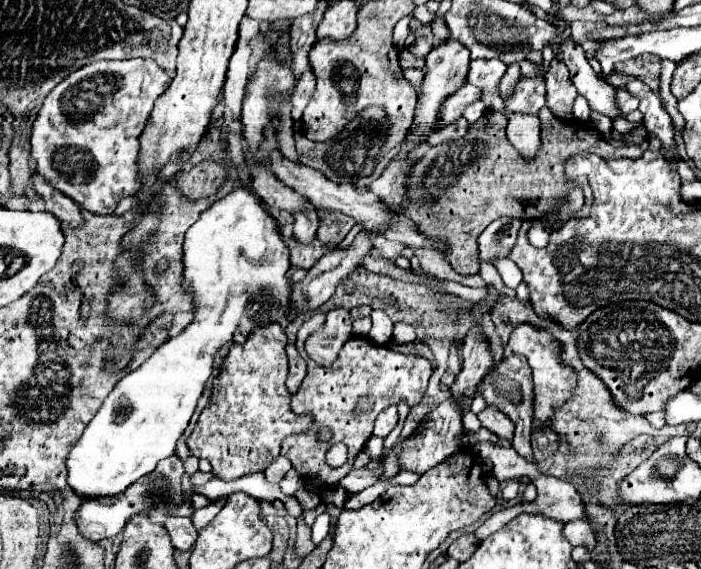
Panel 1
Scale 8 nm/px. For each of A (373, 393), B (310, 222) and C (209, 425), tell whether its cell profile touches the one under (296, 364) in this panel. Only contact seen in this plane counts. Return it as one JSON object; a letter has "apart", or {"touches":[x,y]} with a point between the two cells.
{"A":{"touches":[306,367]},"B":"apart","C":{"touches":[287,370]}}

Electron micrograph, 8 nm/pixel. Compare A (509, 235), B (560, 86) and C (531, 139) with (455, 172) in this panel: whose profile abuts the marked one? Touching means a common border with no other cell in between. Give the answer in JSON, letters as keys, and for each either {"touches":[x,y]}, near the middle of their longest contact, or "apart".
{"A":{"touches":[482,231]},"B":{"touches":[552,113]},"C":{"touches":[516,149]}}

